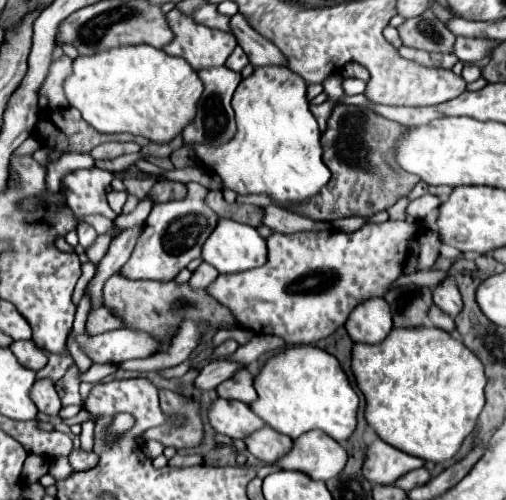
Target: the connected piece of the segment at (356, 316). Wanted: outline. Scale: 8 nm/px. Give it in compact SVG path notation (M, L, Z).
M382 297L362 301L350 313L346 329L354 343L382 343L392 331L392 315L388 303Z

